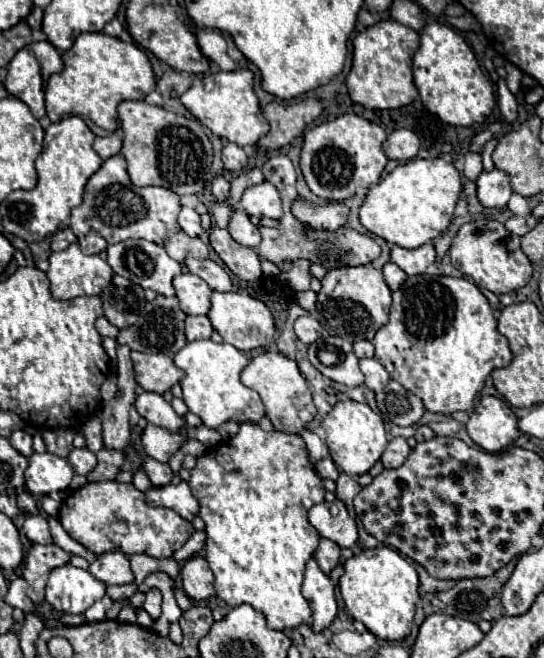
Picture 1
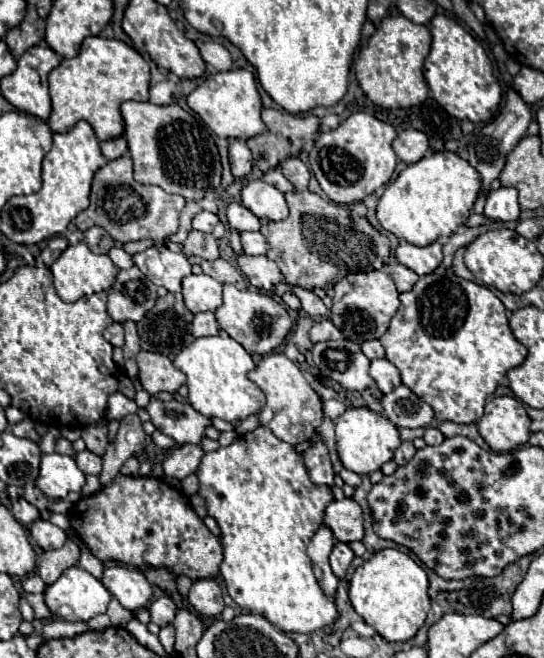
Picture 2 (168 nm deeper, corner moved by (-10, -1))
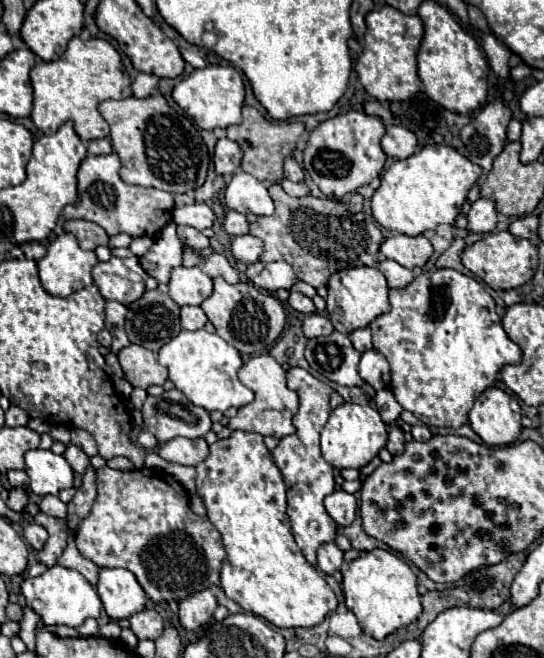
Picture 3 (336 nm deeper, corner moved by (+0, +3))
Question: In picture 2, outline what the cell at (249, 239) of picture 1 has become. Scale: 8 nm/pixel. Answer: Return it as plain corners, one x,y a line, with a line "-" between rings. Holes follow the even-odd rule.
246,231
242,233
242,247
248,255
266,255
268,241
266,237
262,237
260,231

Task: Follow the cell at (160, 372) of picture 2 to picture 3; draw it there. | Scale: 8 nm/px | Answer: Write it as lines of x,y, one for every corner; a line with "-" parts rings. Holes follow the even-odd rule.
128,345
120,349
118,361
132,387
148,389
150,385
164,385
168,379
168,369
158,363
158,355
142,345

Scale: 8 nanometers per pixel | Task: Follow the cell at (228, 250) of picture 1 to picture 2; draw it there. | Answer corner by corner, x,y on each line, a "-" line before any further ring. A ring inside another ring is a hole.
236,253
236,261
242,273
248,277
248,281
262,291
270,291
278,281
284,281
284,275
280,273
278,265
266,255
250,257
246,253

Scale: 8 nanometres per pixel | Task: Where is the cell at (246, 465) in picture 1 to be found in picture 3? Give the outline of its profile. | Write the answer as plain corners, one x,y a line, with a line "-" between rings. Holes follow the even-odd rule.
234,431
228,439
218,439
210,445
210,455
196,465
196,487
202,495
208,519
222,535
228,557
222,565
222,589
244,611
270,621
274,627
314,627
336,609
336,595
318,569
310,565
296,545
286,515
286,485
266,449
262,435
252,431

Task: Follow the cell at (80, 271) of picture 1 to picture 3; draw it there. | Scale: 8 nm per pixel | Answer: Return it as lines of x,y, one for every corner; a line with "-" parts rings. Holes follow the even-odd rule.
72,233
58,235
46,255
38,261
42,287
56,297
68,297
70,293
92,285
92,267
98,263
94,251
78,247

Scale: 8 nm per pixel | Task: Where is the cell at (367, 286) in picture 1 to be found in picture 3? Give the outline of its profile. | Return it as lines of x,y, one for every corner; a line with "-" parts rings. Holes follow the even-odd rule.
350,267
334,273
328,281
328,315
336,331
352,333
354,329
368,327
370,321
374,321
378,315
386,313
390,309
388,303
388,285
384,275
374,267

